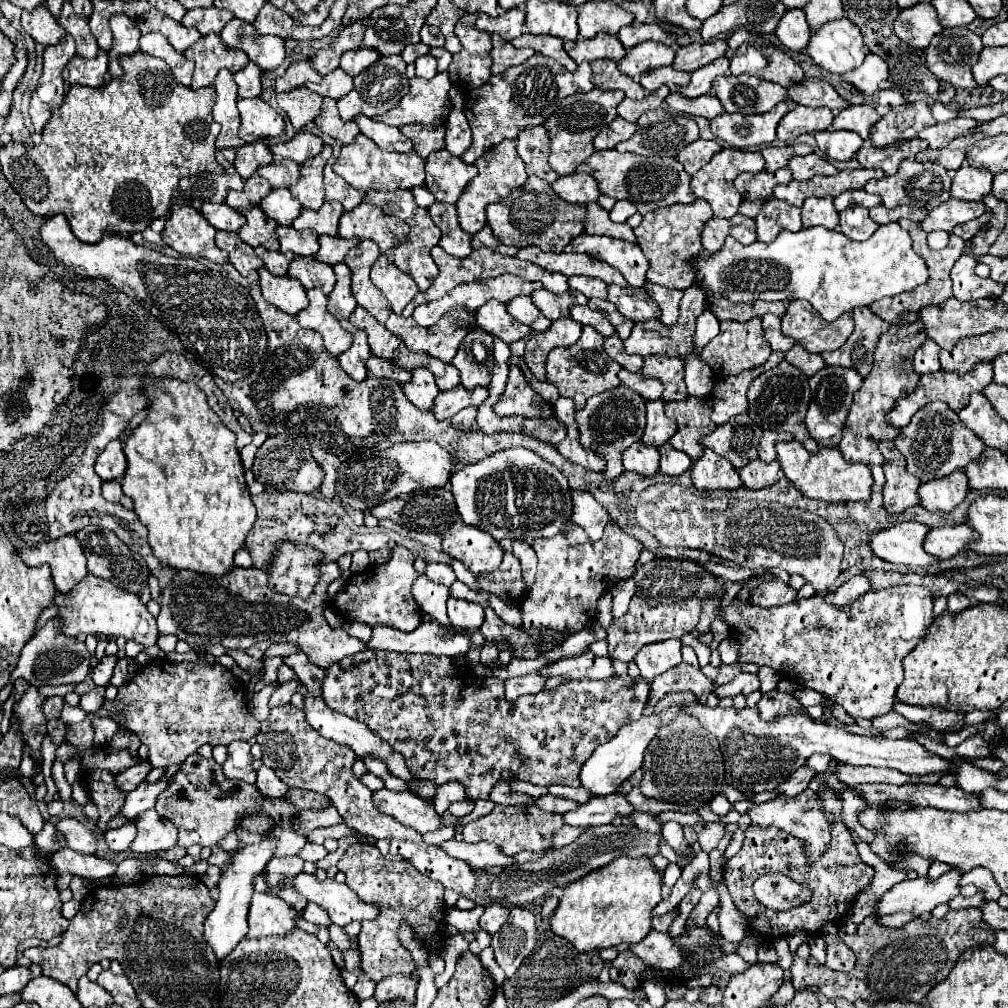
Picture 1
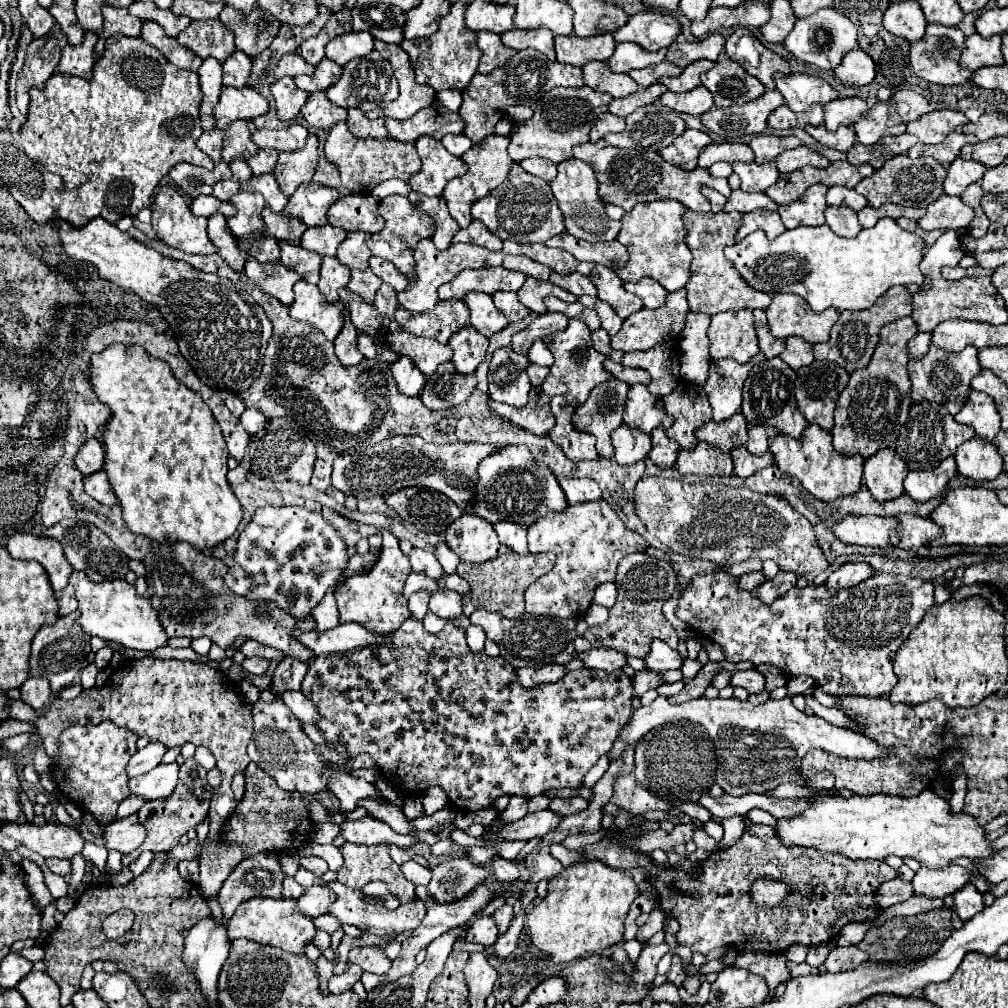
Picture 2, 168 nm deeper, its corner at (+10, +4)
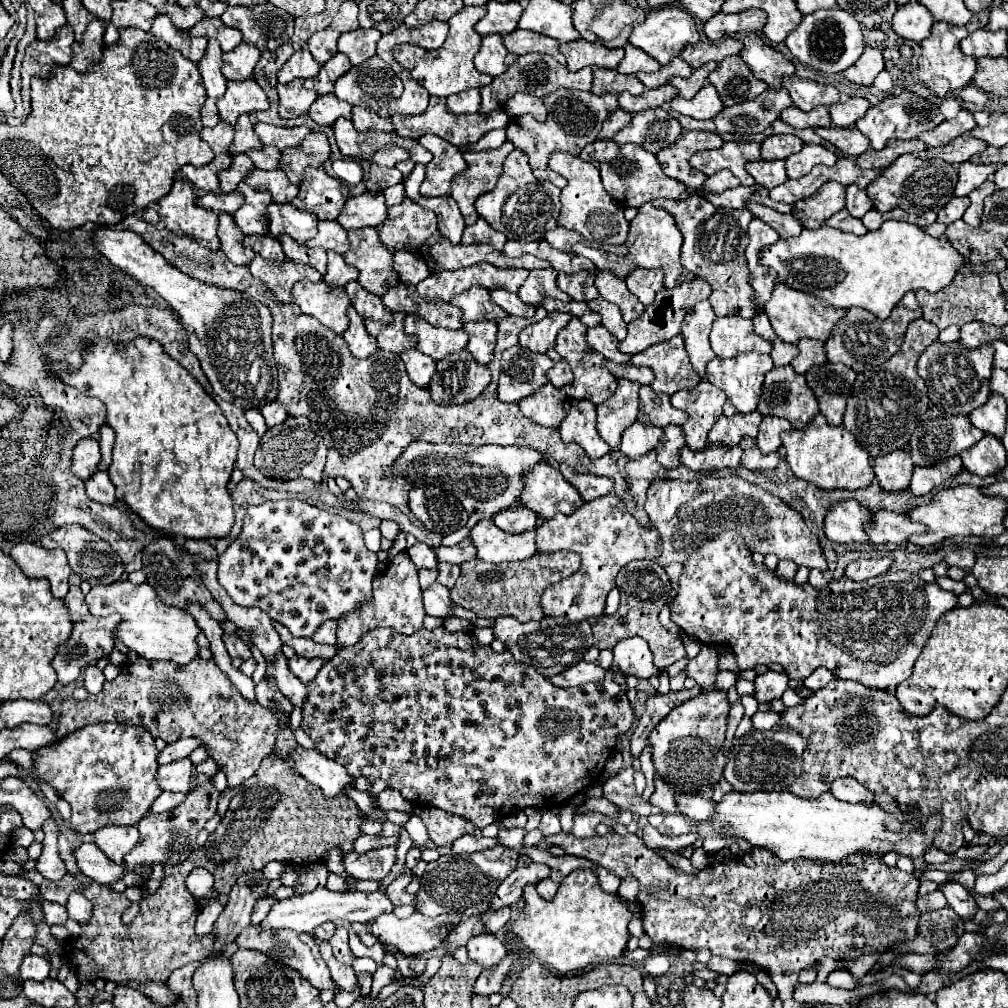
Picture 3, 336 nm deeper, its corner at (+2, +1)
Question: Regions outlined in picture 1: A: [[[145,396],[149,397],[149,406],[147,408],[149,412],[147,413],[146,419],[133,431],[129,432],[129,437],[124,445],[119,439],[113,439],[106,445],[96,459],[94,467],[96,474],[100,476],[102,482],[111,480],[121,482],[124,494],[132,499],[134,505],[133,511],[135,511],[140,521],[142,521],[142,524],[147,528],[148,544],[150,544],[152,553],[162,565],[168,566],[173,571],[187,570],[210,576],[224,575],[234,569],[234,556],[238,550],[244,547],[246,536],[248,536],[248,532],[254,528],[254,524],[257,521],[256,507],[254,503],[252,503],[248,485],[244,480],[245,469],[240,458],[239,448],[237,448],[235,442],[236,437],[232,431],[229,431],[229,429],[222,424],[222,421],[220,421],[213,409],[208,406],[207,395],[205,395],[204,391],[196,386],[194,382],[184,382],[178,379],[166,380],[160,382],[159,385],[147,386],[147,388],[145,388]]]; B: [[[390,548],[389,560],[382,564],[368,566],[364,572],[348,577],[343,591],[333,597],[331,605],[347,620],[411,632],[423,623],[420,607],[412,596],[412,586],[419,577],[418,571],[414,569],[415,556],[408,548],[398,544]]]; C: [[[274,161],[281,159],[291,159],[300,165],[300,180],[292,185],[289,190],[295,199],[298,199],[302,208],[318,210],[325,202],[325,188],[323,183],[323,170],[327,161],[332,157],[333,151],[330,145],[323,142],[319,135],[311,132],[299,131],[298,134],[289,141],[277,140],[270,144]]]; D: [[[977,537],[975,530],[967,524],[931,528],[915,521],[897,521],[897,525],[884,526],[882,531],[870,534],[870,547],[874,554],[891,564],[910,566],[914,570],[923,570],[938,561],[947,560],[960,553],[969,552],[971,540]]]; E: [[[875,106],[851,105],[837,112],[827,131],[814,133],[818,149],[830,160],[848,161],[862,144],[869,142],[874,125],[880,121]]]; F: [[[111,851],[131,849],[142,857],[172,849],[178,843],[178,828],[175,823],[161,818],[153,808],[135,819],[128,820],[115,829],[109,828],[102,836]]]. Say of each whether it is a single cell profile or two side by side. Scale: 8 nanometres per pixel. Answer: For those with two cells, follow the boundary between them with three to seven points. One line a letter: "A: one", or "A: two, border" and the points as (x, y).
A: two, border (123, 445), (122, 450), (127, 466), (125, 473), (120, 479), (121, 481)
B: one
C: two, border (325, 144), (315, 156), (306, 159), (300, 165)
D: two, border (931, 528), (925, 536), (923, 547), (940, 560)
E: two, border (831, 128), (852, 130), (864, 142)
F: two, border (134, 821), (136, 832), (129, 847)

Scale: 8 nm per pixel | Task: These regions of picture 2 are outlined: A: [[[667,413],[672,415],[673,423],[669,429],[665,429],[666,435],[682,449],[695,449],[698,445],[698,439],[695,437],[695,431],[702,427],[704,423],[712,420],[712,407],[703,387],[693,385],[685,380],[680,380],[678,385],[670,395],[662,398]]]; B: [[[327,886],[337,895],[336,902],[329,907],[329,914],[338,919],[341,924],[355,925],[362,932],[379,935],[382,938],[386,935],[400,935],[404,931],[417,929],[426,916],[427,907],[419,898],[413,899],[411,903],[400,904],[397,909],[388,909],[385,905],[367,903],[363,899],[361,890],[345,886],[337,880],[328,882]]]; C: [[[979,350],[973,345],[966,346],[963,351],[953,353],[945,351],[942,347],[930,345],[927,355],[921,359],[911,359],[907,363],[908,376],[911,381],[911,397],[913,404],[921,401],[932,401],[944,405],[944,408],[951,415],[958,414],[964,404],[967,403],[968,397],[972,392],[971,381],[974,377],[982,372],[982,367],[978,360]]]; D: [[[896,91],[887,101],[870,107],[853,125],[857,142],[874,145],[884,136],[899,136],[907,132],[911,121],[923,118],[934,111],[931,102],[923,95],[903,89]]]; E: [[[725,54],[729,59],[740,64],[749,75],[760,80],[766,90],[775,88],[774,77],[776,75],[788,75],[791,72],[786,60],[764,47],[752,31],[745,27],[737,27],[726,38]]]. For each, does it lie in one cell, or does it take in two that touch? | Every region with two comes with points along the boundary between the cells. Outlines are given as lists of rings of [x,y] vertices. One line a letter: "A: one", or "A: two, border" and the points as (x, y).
A: one
B: one
C: one
D: one
E: one

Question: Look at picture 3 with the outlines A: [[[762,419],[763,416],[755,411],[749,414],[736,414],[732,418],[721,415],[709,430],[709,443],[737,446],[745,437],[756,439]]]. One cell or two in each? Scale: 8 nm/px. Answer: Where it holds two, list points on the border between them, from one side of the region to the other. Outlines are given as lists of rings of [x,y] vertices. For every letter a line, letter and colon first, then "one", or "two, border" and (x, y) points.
A: one

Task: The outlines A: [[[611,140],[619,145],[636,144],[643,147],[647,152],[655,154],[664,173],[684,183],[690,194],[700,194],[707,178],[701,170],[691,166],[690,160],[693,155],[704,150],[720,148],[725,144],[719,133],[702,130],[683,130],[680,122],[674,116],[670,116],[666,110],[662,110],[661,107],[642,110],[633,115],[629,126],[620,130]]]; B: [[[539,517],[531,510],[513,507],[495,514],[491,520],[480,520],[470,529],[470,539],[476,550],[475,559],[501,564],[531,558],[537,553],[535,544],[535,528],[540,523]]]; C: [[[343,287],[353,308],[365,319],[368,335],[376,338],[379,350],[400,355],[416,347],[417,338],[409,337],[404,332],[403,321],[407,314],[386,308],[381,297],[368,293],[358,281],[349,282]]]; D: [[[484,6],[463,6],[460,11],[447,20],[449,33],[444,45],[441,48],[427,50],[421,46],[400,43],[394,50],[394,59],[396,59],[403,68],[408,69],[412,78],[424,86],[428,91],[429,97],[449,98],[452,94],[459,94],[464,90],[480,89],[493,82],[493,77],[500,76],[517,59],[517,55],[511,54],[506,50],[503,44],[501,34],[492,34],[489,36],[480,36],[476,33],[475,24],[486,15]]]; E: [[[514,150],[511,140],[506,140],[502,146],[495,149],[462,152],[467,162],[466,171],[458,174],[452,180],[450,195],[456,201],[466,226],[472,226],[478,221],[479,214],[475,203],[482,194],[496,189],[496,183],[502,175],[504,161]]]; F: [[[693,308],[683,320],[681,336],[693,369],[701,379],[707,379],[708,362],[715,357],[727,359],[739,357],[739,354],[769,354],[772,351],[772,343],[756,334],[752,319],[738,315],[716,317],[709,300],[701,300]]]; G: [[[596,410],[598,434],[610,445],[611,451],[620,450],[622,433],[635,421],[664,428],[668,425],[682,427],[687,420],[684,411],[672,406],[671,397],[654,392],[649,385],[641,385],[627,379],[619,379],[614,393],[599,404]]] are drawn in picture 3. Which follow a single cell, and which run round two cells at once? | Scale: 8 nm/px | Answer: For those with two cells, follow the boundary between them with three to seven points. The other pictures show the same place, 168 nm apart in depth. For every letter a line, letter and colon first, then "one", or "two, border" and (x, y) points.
A: two, border (683, 130), (672, 143), (664, 147), (657, 155)
B: two, border (493, 519), (493, 523), (507, 533), (522, 533), (534, 530)
C: two, border (393, 312), (393, 316), (387, 324), (381, 324), (368, 318), (365, 319)
D: two, border (483, 37), (473, 57), (473, 63), (480, 71), (493, 76)
E: one
F: two, border (717, 317), (712, 322), (708, 335), (711, 349), (716, 356)
G: two, border (641, 385), (638, 388), (636, 420)

